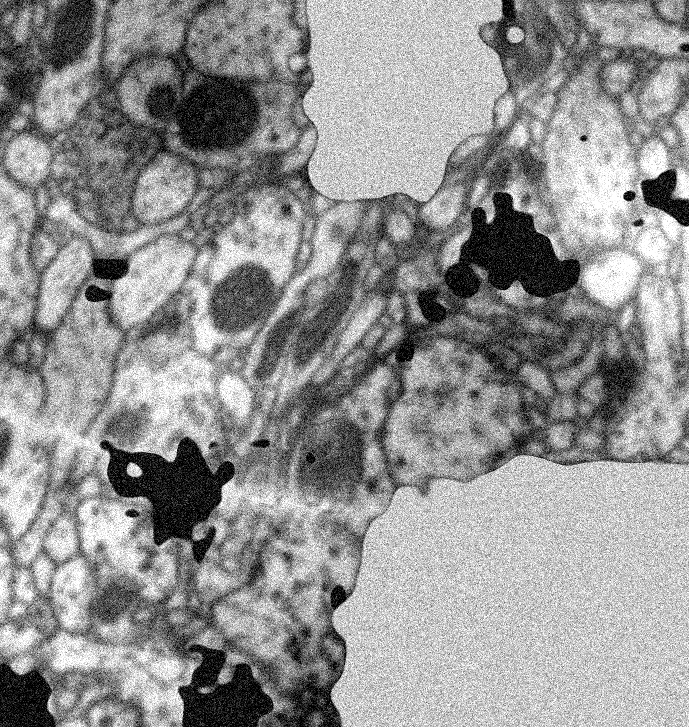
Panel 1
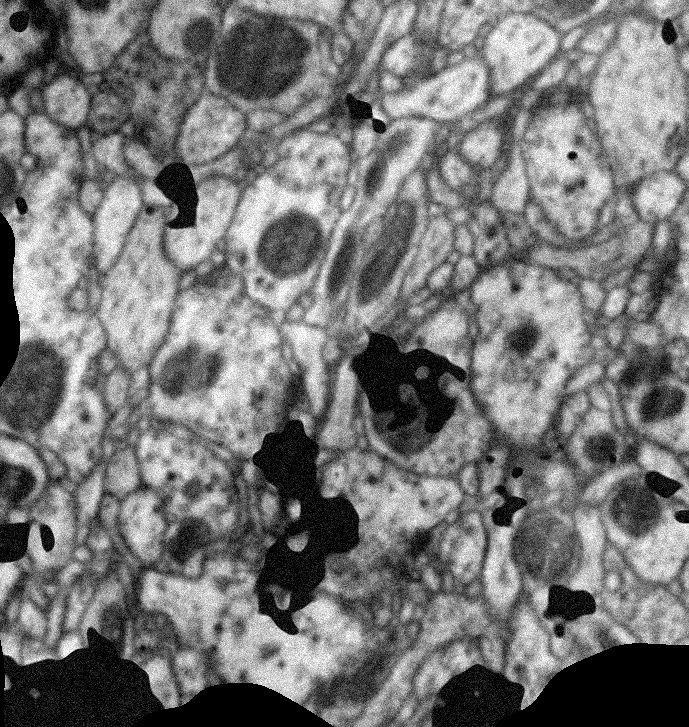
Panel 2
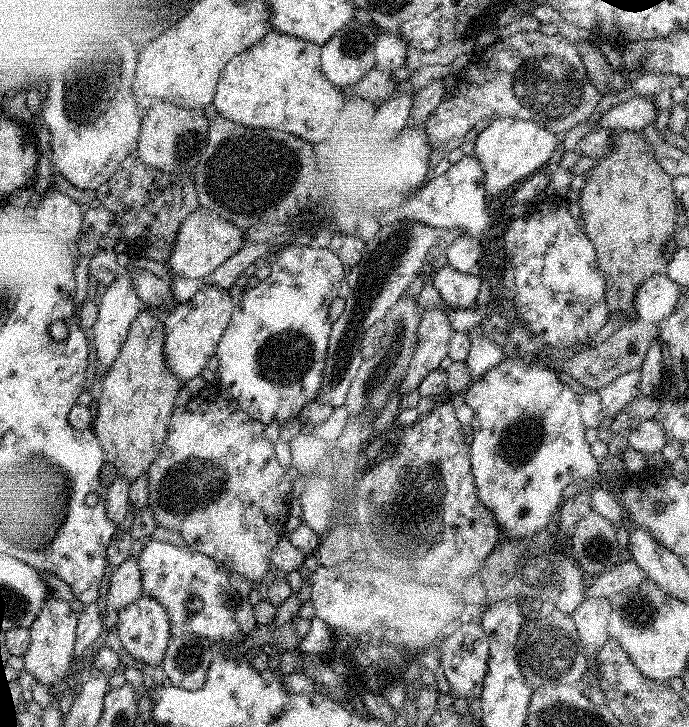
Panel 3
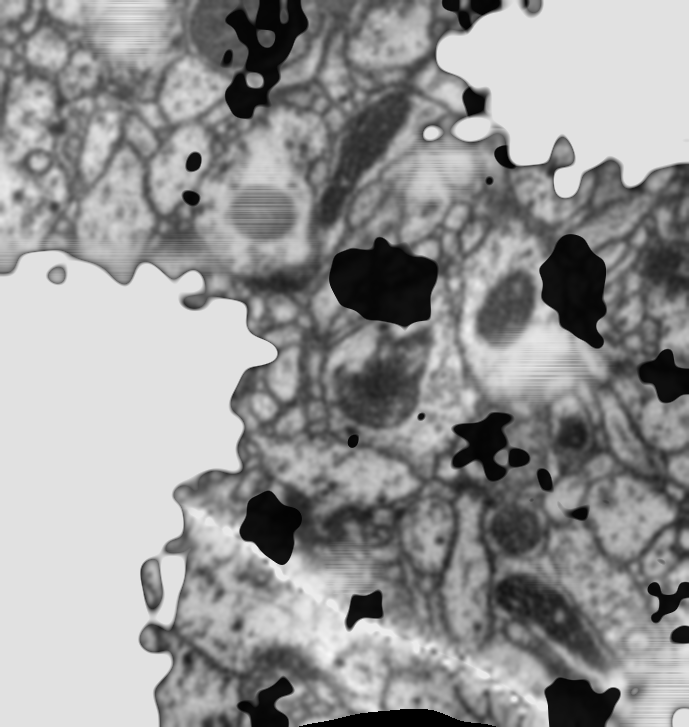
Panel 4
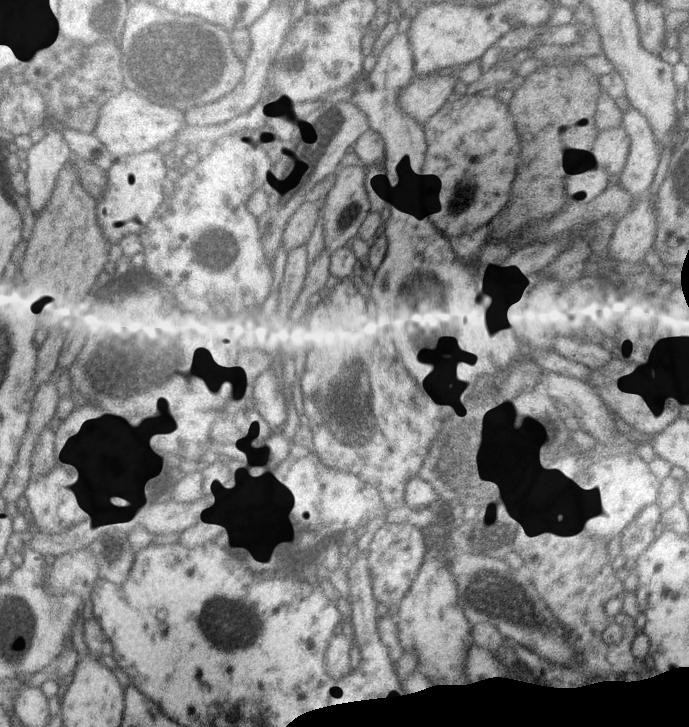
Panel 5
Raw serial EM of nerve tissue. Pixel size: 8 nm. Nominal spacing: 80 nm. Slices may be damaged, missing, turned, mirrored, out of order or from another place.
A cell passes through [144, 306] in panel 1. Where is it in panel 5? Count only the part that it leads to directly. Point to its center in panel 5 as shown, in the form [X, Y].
[135, 189]

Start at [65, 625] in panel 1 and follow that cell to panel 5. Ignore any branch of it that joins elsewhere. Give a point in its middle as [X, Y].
[62, 500]

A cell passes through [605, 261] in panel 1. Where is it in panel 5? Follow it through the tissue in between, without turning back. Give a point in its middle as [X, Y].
[587, 181]

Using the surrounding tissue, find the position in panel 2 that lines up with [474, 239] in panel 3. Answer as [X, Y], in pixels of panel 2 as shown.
[483, 131]

